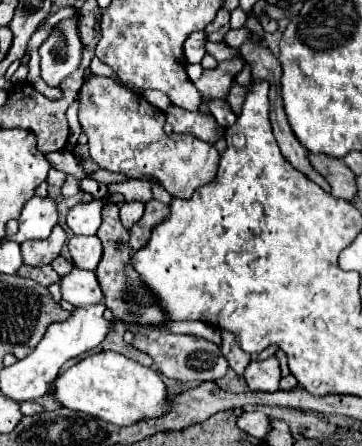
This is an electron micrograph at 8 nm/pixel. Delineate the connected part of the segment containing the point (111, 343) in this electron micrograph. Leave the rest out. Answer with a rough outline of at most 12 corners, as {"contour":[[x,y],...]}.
{"contour":[[116,324],[112,334],[84,354],[115,351],[152,366],[152,358],[124,342],[126,328]]}

